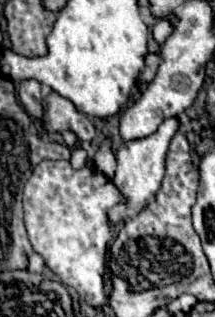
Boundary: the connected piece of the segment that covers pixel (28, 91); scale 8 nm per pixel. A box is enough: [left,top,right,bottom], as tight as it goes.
[19,80,43,118]

